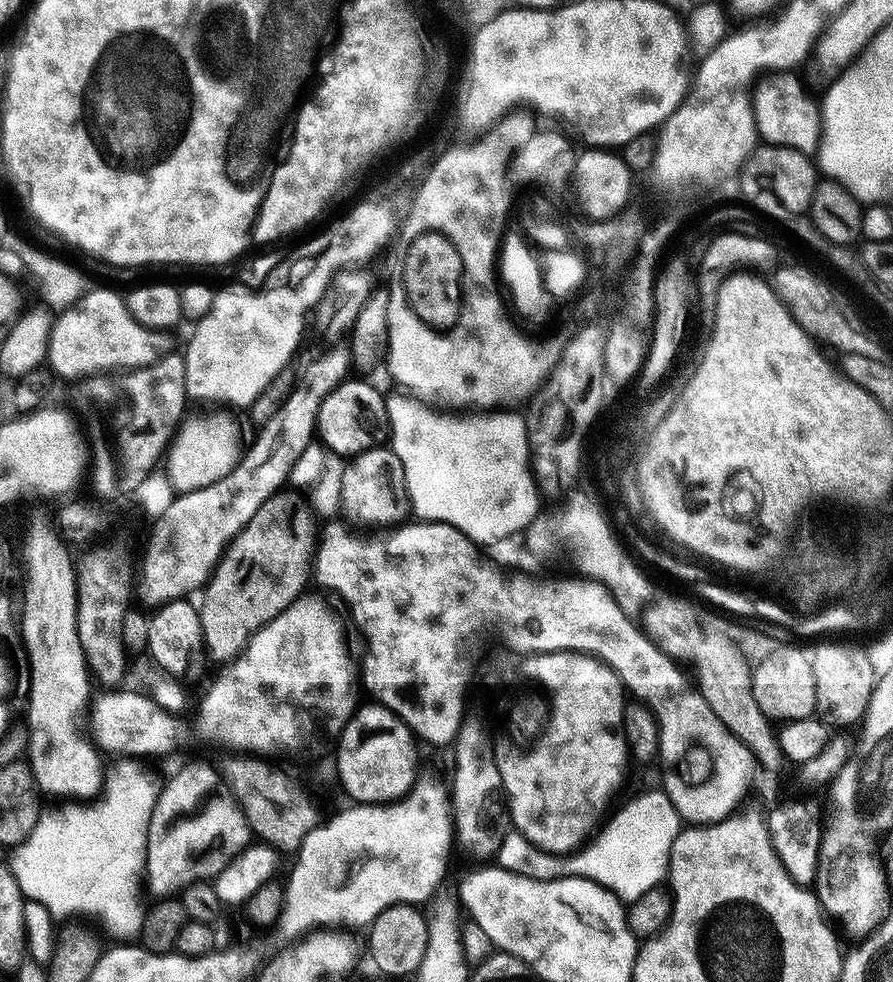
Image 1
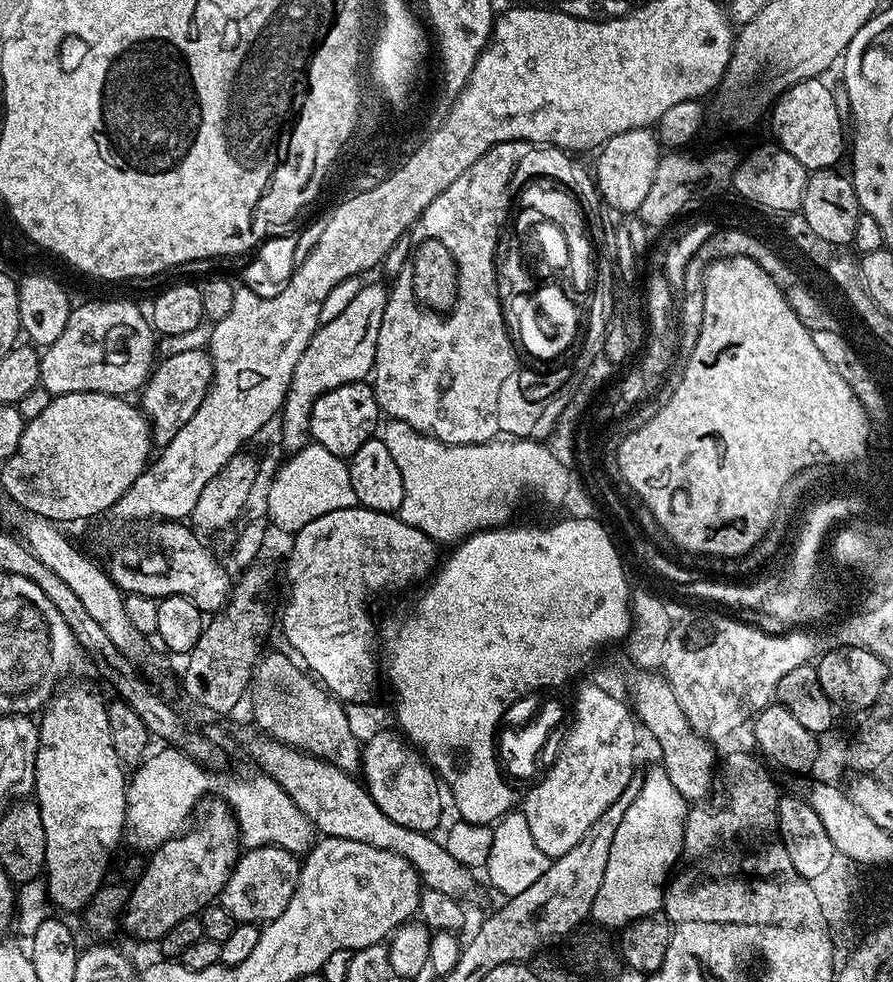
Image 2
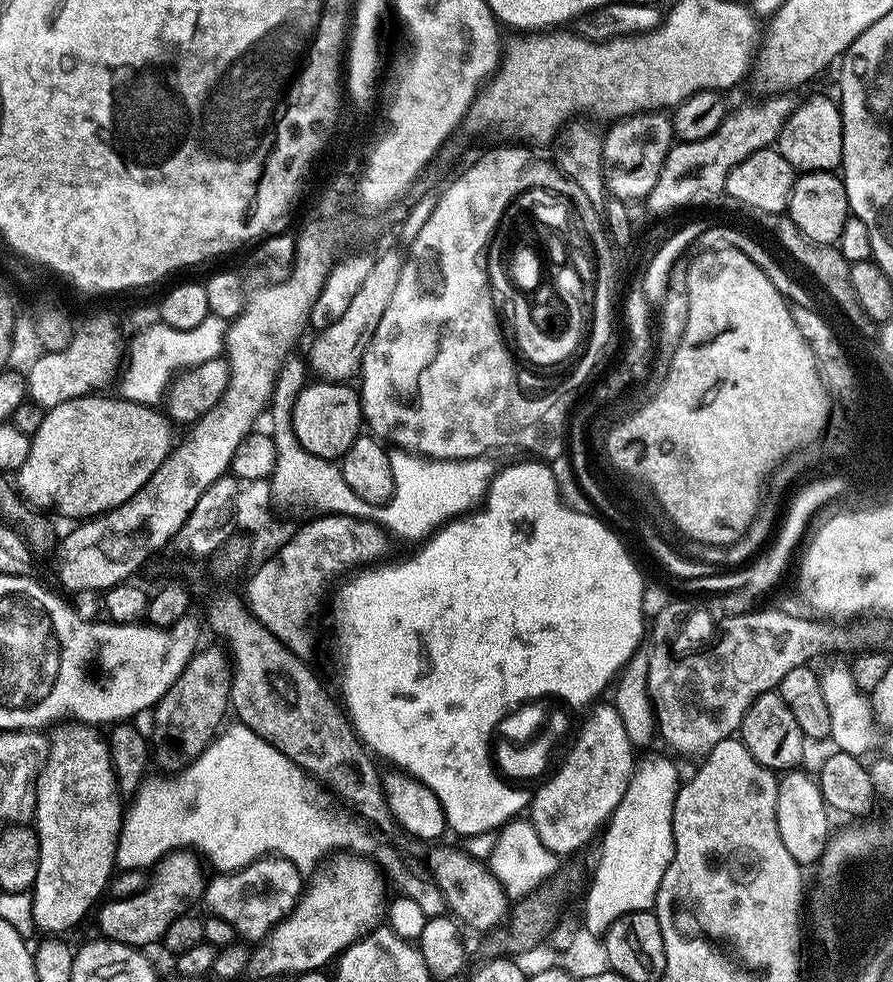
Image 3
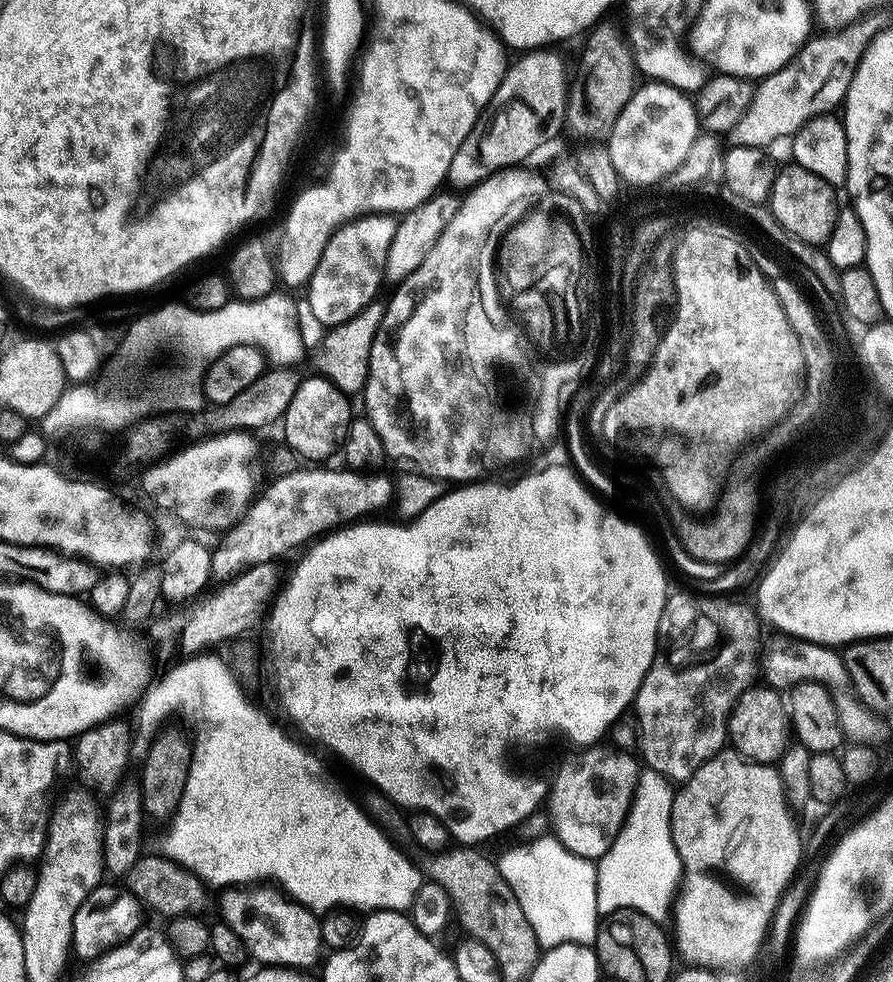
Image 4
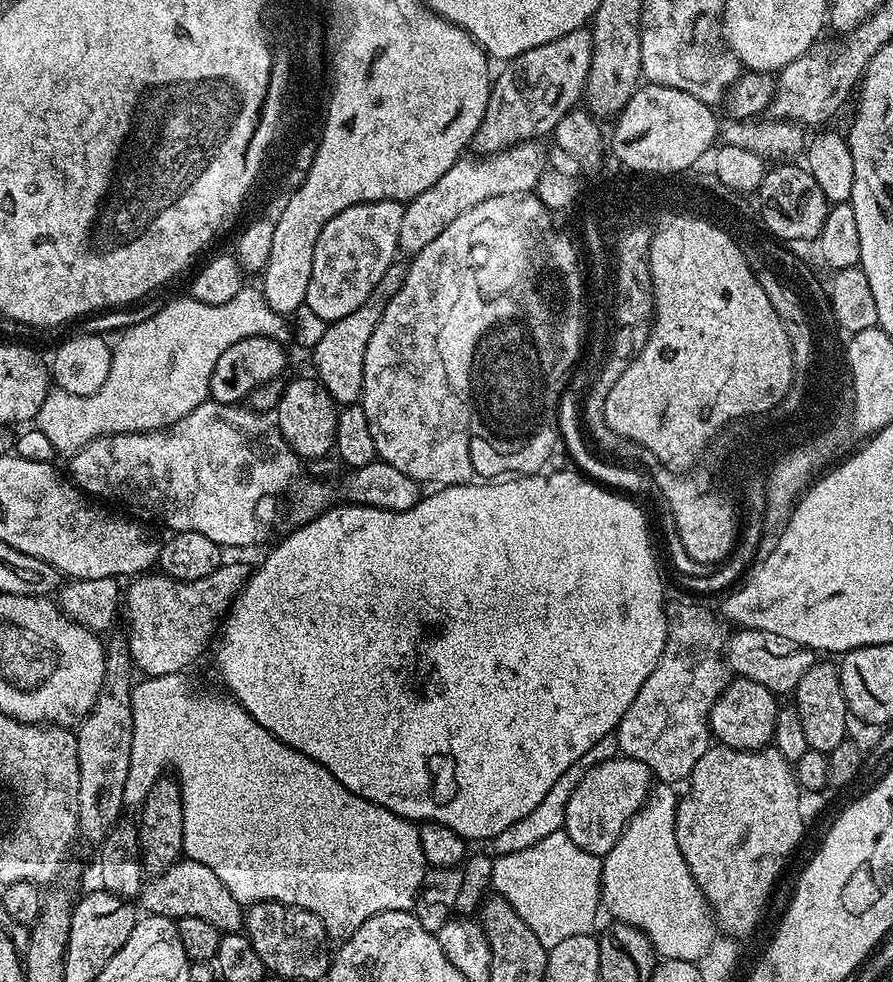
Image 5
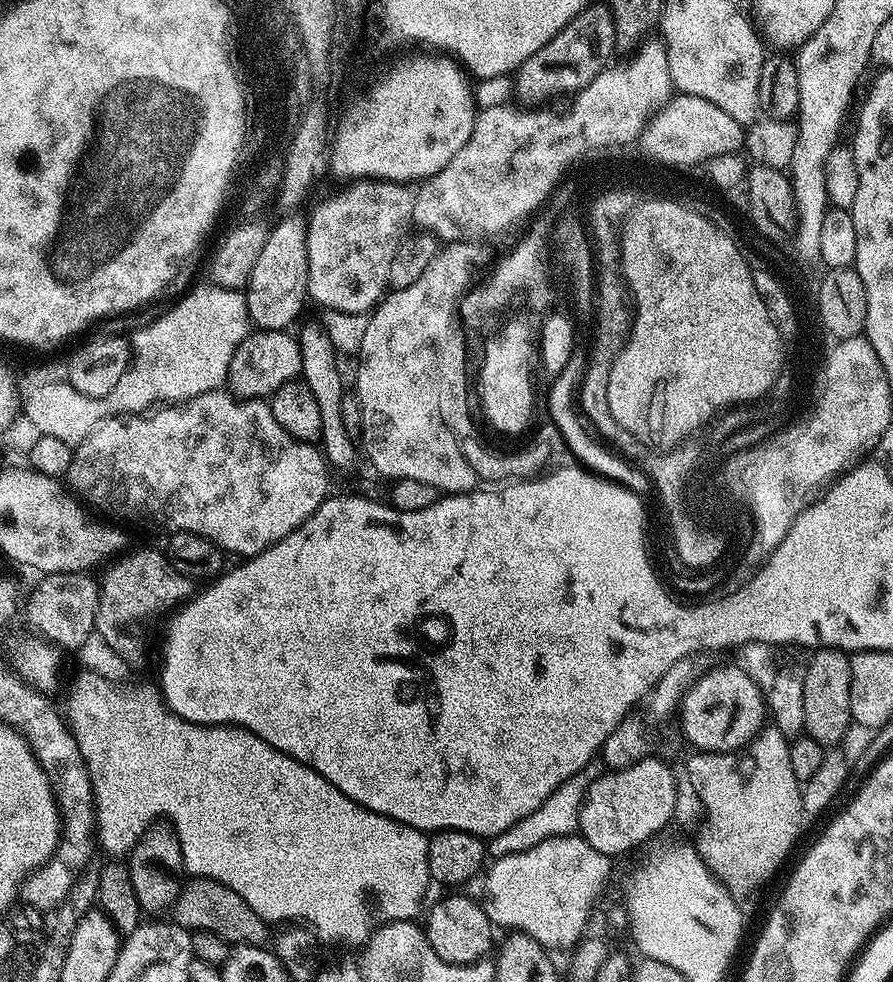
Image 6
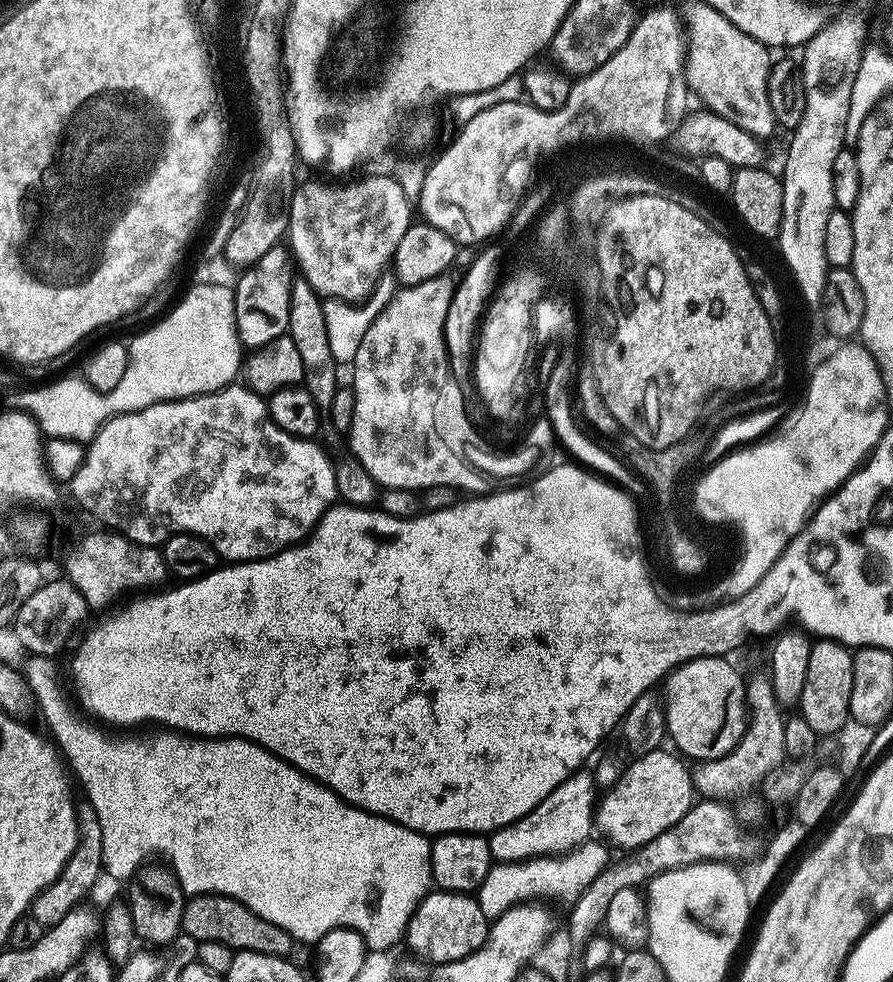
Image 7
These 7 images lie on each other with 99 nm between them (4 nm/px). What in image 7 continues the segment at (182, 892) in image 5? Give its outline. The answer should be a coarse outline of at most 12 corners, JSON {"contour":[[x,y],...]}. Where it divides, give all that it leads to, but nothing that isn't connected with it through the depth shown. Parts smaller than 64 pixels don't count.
{"contour":[[217,892],[191,897],[180,930],[197,942],[287,957],[292,935]]}

